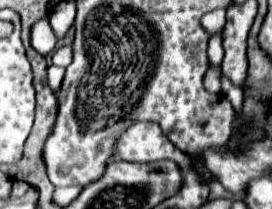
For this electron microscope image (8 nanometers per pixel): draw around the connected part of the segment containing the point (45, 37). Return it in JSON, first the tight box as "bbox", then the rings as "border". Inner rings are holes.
{"bbox":[30,17,57,56],"border":[[[44,17],[42,21],[36,21],[30,29],[31,46],[40,51],[40,54],[46,56],[54,51],[57,43],[57,37],[48,23],[48,17]]]}

